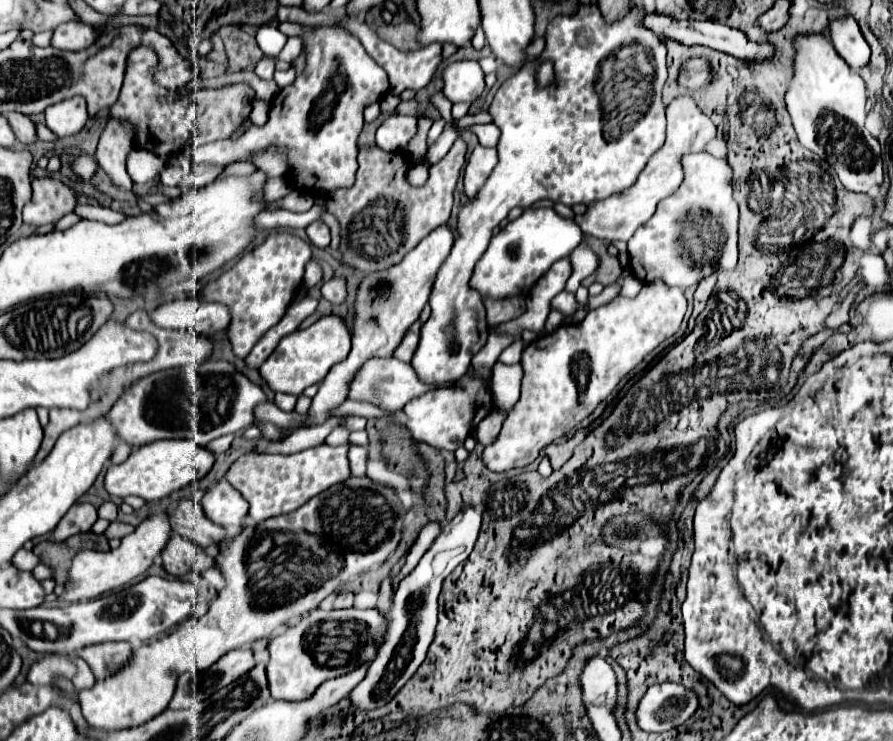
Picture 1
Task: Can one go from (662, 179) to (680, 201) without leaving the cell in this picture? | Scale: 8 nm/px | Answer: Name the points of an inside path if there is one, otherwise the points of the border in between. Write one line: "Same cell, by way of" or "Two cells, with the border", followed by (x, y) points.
Two cells, with the border (627, 242), (640, 227), (643, 227), (643, 224), (646, 224), (653, 217), (656, 207), (665, 198), (672, 196), (683, 183), (683, 156), (703, 152)

